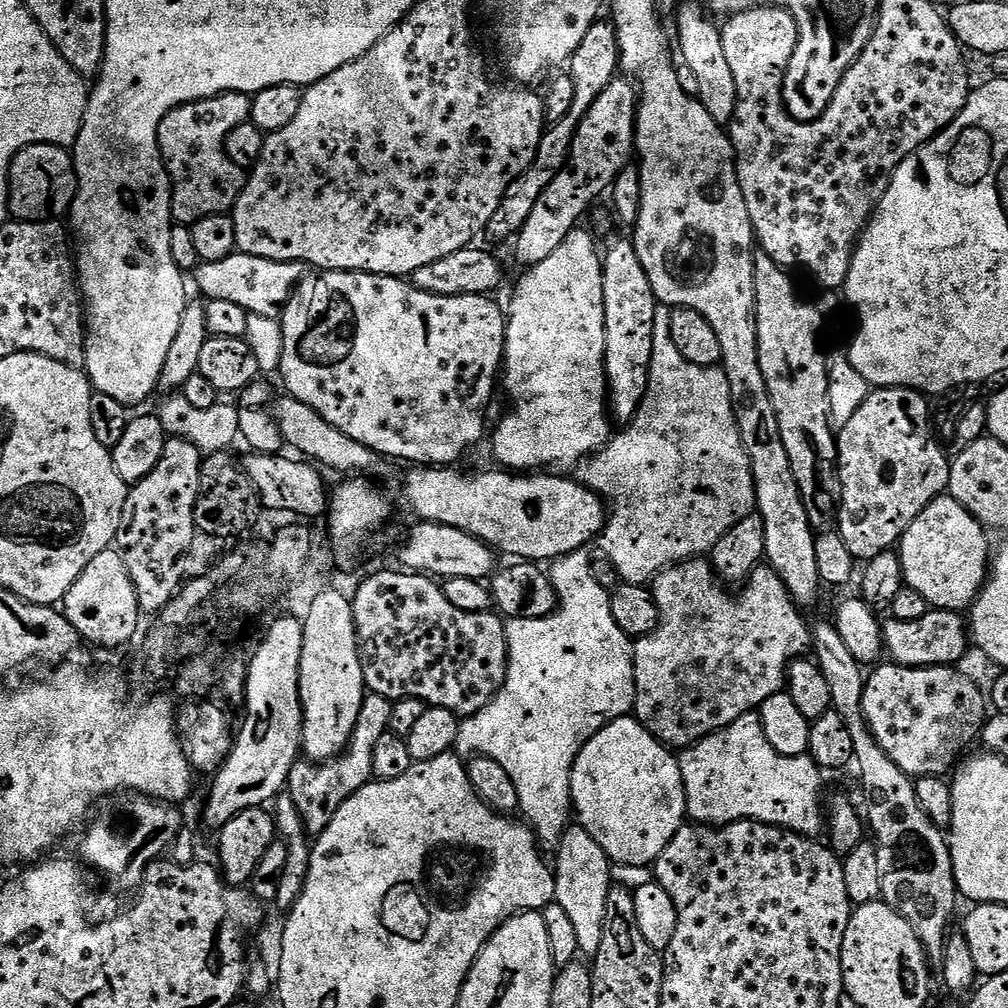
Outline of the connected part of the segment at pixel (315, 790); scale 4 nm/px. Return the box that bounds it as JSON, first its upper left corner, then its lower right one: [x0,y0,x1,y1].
[286,695,393,802]

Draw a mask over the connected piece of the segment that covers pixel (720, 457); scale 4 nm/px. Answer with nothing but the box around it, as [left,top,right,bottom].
[574,303,756,582]

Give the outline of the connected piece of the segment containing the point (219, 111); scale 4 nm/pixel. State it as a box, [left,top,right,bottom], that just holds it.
[158,92,252,225]

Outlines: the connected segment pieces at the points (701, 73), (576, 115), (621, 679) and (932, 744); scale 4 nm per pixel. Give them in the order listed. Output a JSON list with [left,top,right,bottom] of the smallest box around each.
[[676,4,736,126],[536,18,620,158],[455,551,636,849],[864,662,986,778]]

